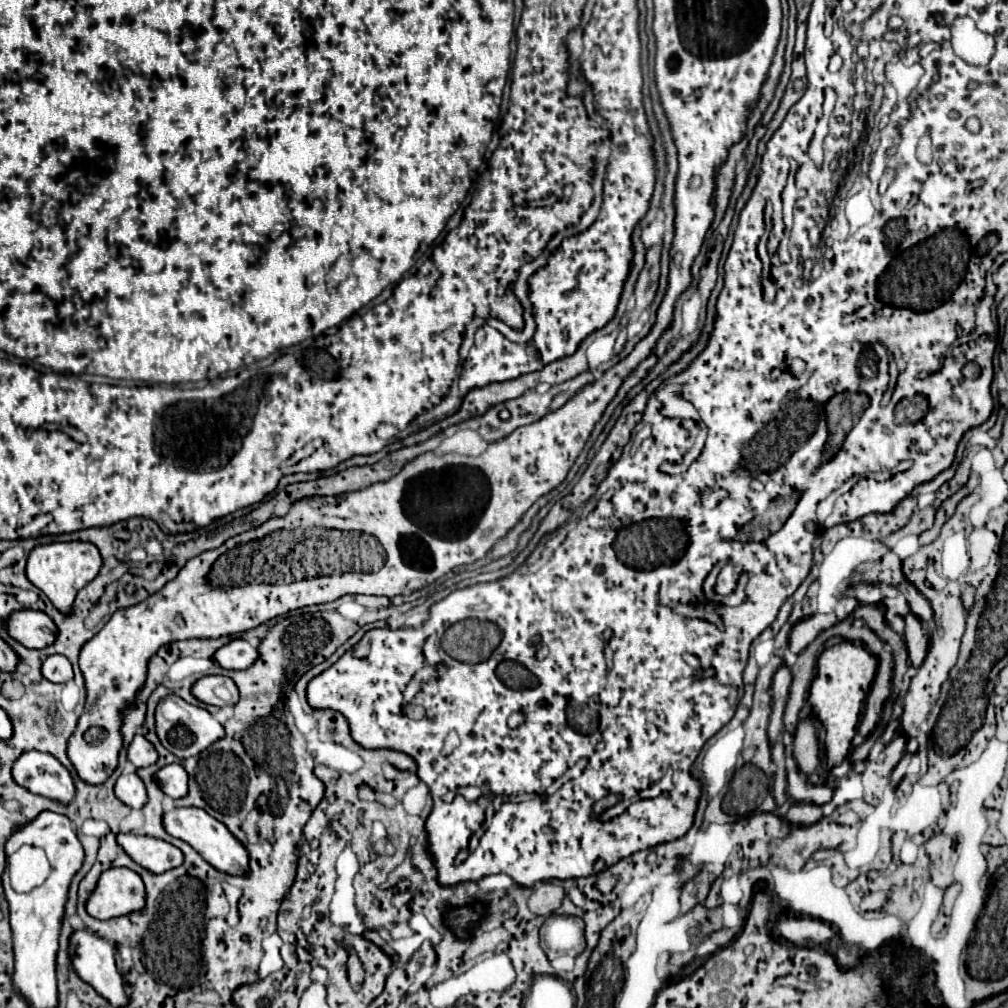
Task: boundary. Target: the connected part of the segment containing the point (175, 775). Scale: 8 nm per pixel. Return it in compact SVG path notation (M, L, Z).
M175 763L175 765L167 765L163 767L159 773L157 773L157 779L159 779L159 787L165 795L173 797L173 799L179 799L179 797L185 797L189 793L189 775L187 771Z

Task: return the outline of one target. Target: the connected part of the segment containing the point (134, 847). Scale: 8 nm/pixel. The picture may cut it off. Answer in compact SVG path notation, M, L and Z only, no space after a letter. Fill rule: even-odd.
M119 833L117 843L135 863L139 863L151 873L165 873L183 863L181 849L177 849L175 845L163 839L141 837L133 833Z

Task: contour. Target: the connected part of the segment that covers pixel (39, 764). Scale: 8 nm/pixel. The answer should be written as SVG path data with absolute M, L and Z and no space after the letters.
M27 751L13 765L15 781L31 793L69 805L75 799L71 773L49 753Z

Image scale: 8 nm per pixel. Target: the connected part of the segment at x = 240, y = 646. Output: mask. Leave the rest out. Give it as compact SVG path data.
M233 639L229 645L221 647L215 653L215 661L223 667L223 669L249 669L255 661L259 659L259 651L257 647L253 647L251 643L243 641L243 639Z

